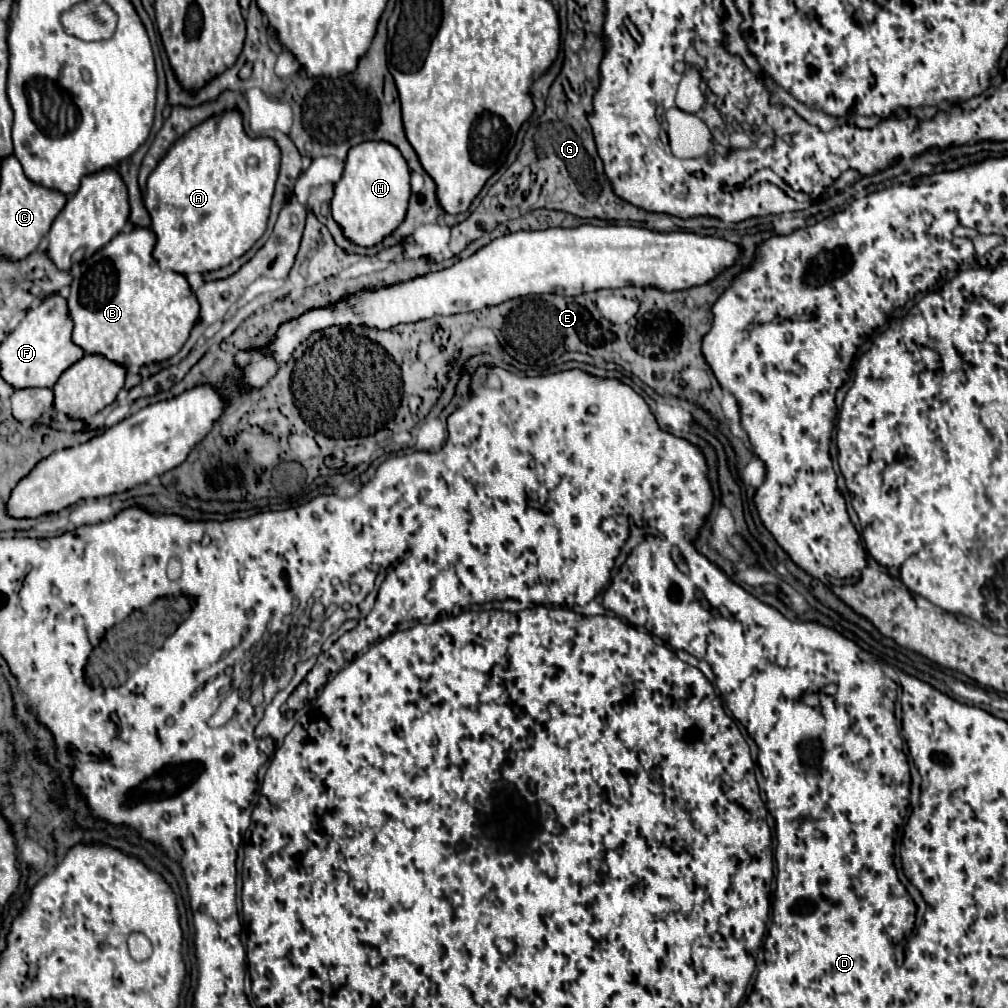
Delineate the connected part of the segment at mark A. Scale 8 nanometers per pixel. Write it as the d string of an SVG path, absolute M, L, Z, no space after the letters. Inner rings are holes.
M236 108L214 114L178 138L148 176L144 194L144 206L152 218L150 228L158 238L154 258L160 262L160 266L180 274L208 272L228 266L234 258L240 258L244 252L248 252L266 230L280 158L282 152L274 140L268 136L250 138L246 134L242 112ZM250 156L258 158L258 166L248 166Z

